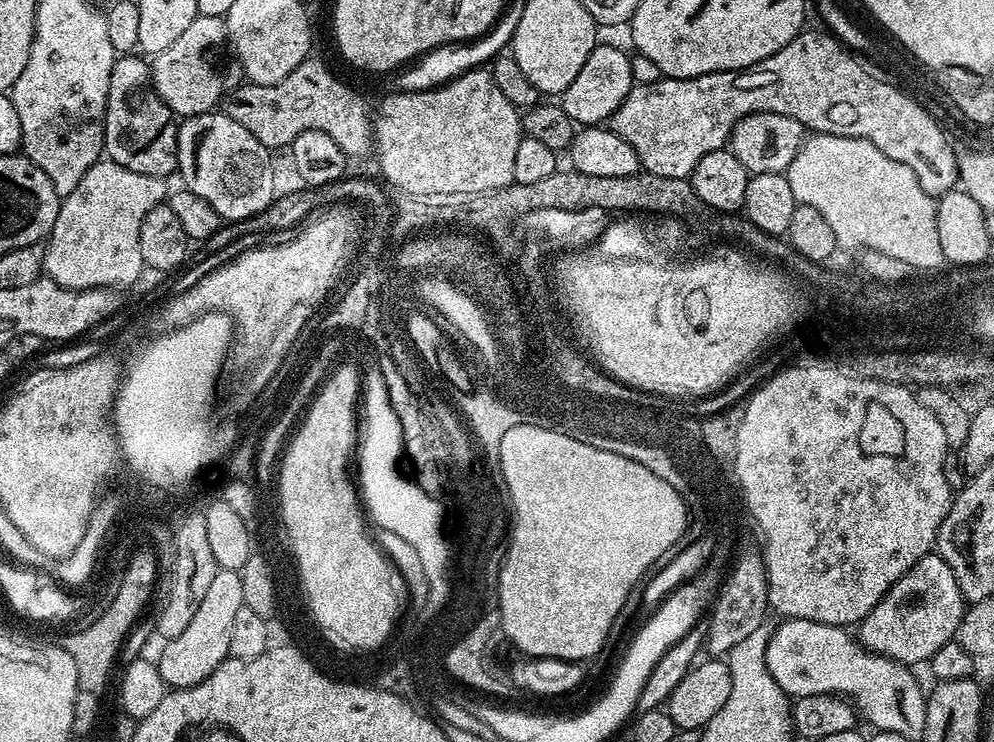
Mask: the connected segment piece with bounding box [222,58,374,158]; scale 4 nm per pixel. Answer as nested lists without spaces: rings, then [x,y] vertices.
[[[315,58],[302,61],[277,84],[241,83],[240,87],[228,93],[222,111],[234,118],[234,122],[246,126],[246,130],[250,130],[250,134],[254,134],[254,138],[269,150],[287,149],[294,138],[306,130],[322,130],[322,134],[330,134],[349,158],[364,156],[374,148],[374,120],[370,108],[368,112],[363,98],[336,80],[335,74]]]

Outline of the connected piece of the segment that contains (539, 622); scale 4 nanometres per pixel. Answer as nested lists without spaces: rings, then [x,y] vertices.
[[[518,425],[513,429],[507,430],[506,434],[502,434],[501,446],[501,472],[505,476],[505,484],[508,487],[509,498],[511,500],[511,515],[514,519],[510,524],[510,539],[507,541],[507,556],[504,558],[504,563],[500,570],[500,587],[502,588],[502,616],[500,622],[501,633],[506,634],[512,639],[512,644],[520,652],[525,652],[523,655],[528,658],[547,658],[549,660],[565,660],[575,662],[585,662],[591,658],[599,657],[600,648],[602,645],[608,643],[608,635],[610,634],[610,626],[614,622],[614,618],[618,618],[618,614],[624,610],[624,603],[626,598],[630,594],[630,590],[634,590],[634,584],[638,582],[638,578],[641,578],[642,574],[645,574],[646,570],[649,570],[654,562],[658,558],[664,557],[666,552],[674,546],[679,536],[682,535],[686,528],[689,527],[690,517],[689,508],[685,504],[682,497],[677,493],[673,486],[670,486],[663,481],[658,475],[652,473],[646,468],[646,466],[640,465],[636,461],[632,461],[628,457],[623,457],[622,454],[608,453],[606,450],[595,449],[594,446],[586,445],[584,442],[575,441],[574,438],[567,437],[566,434],[555,432],[550,429],[540,429],[536,425]]]

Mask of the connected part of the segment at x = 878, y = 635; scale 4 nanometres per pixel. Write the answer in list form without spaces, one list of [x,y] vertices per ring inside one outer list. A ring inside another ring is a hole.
[[[929,554],[921,558],[906,574],[902,574],[902,578],[898,578],[898,582],[890,586],[882,602],[878,602],[878,606],[874,606],[874,610],[870,610],[870,614],[866,614],[866,618],[860,621],[858,639],[870,652],[877,652],[899,664],[917,666],[923,660],[924,663],[931,661],[932,656],[938,654],[942,646],[946,646],[946,642],[954,639],[960,631],[965,611],[966,601],[954,578],[954,570],[950,570],[948,563],[939,554]]]

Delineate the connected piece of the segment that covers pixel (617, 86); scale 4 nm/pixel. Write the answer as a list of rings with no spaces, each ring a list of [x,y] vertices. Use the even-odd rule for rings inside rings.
[[[600,42],[597,43],[594,50],[590,50],[590,58],[586,58],[582,70],[578,70],[574,82],[570,82],[570,86],[566,86],[566,90],[559,97],[558,103],[560,107],[566,110],[566,114],[572,120],[573,125],[600,126],[611,121],[614,110],[618,110],[618,106],[622,106],[626,94],[630,94],[633,83],[632,56],[629,53],[624,53],[620,48],[615,48],[612,44]]]

